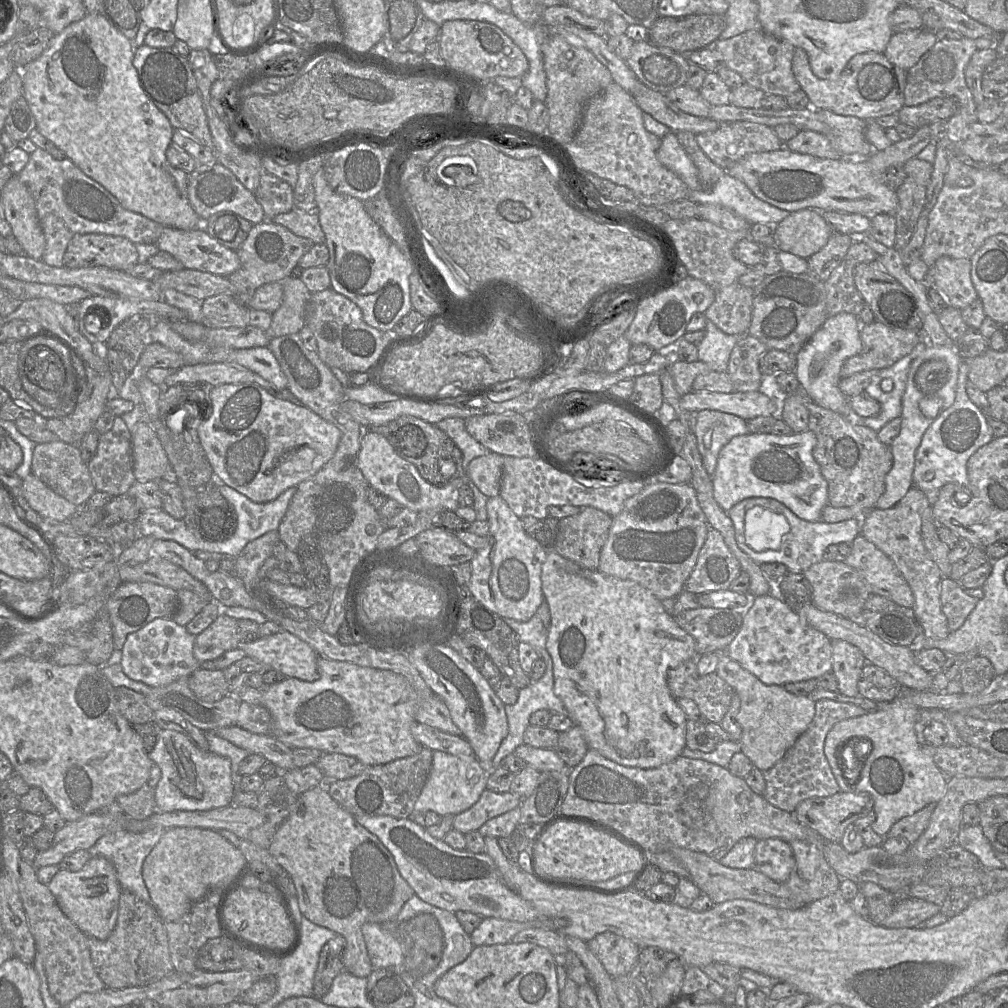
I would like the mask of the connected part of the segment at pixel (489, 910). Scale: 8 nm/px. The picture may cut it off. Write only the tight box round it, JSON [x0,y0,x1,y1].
[353,816,540,922]

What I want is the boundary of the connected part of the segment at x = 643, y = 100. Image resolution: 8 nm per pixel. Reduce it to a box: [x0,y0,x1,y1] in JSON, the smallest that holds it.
[632,79,720,135]

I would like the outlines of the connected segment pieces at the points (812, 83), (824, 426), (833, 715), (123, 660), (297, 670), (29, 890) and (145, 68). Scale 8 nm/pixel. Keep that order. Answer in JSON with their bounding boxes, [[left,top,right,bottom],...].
[[792,48,907,121],[806,401,893,517],[762,699,868,813],[114,618,201,687],[238,630,320,682],[3,836,105,1007],[133,44,214,148]]

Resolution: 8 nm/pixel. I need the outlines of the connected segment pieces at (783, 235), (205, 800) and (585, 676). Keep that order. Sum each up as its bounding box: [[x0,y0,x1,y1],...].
[[773,208,831,259],[149,730,235,812],[541,551,697,768]]

